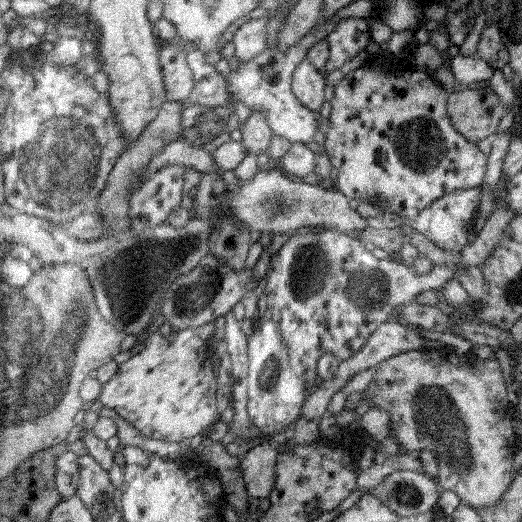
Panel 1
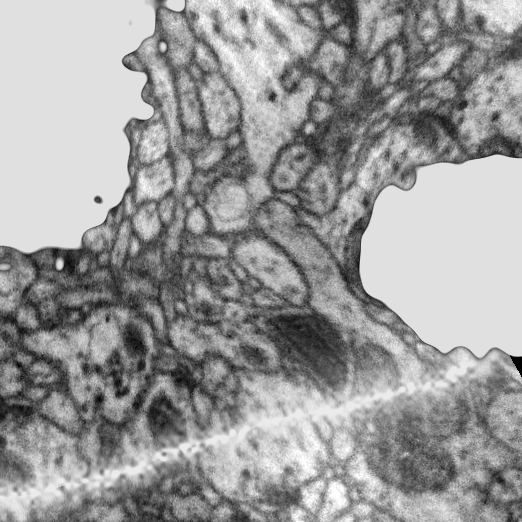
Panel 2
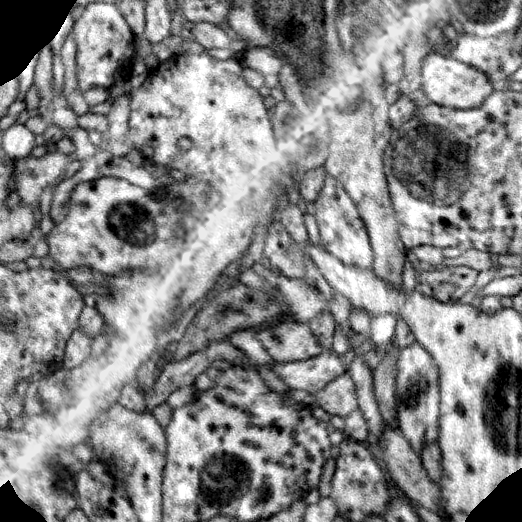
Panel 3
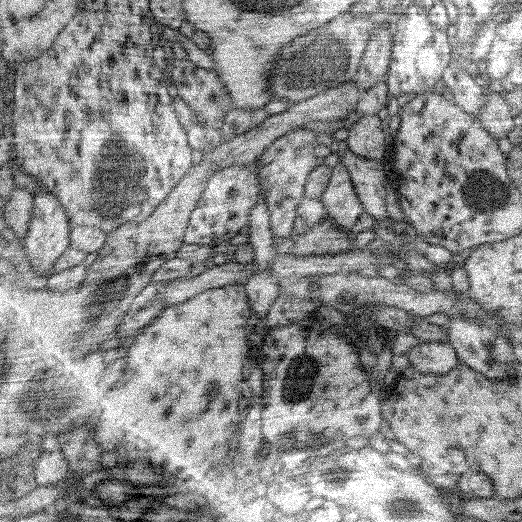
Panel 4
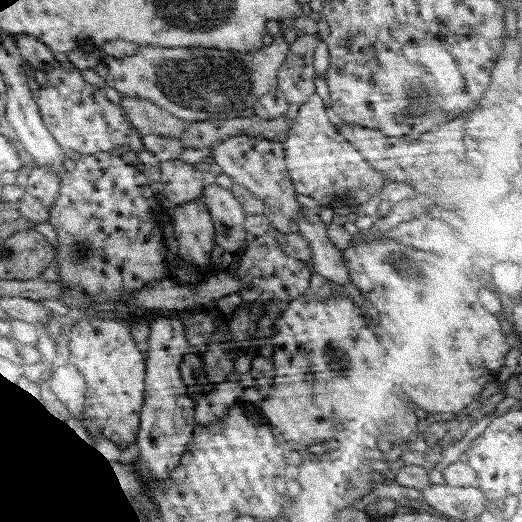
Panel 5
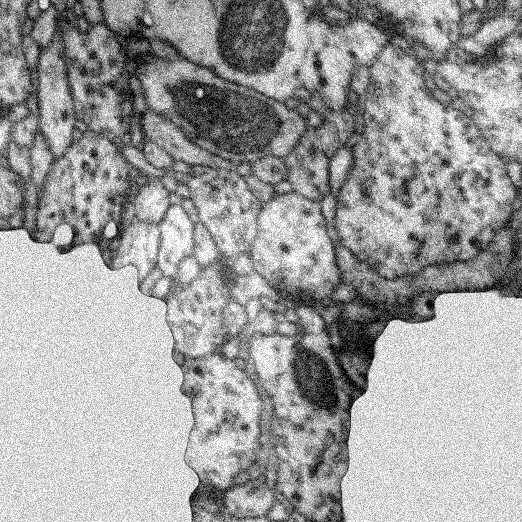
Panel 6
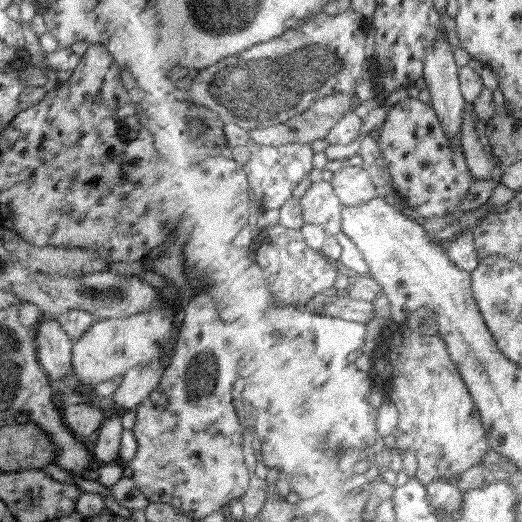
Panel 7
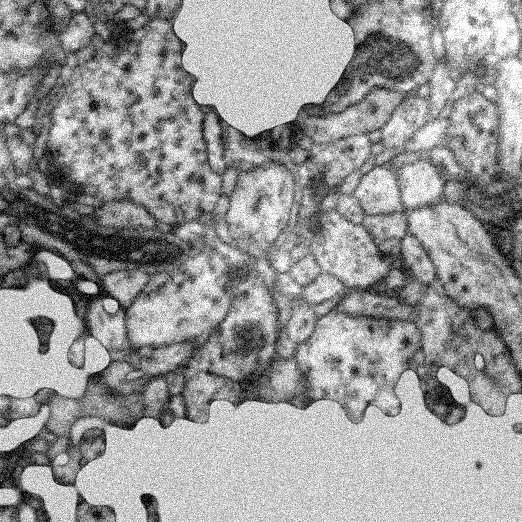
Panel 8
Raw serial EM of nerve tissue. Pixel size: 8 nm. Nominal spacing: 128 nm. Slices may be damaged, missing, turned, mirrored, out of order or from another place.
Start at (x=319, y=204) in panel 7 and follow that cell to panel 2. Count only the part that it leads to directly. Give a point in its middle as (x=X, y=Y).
(x=146, y=223)

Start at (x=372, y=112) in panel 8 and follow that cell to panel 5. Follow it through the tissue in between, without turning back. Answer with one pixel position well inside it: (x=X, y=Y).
(x=145, y=117)

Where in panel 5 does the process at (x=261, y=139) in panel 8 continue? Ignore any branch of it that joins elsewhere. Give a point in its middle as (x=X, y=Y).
(x=294, y=81)

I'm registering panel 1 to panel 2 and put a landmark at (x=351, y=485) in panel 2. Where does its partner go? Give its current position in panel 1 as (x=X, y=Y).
(x=80, y=420)

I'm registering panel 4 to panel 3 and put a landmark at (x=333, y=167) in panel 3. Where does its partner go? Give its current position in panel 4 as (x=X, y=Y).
(x=173, y=247)

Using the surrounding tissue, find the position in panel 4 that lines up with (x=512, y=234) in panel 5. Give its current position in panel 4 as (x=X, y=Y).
(x=69, y=332)

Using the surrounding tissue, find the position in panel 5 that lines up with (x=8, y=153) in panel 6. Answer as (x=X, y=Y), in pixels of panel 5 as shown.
(x=11, y=216)

